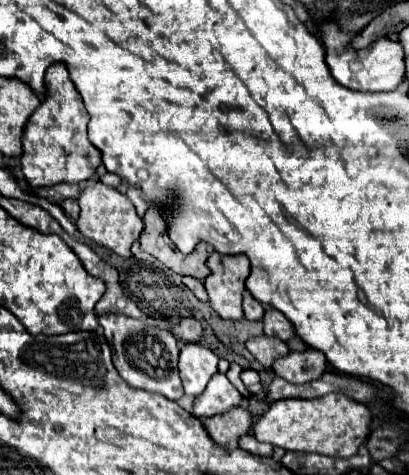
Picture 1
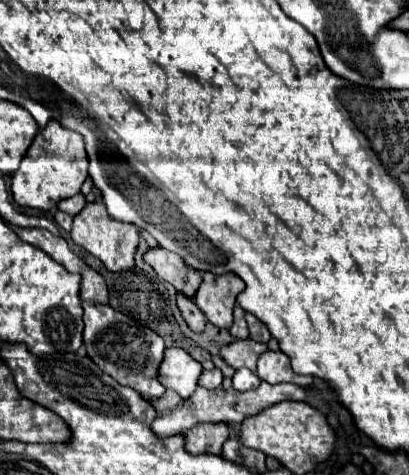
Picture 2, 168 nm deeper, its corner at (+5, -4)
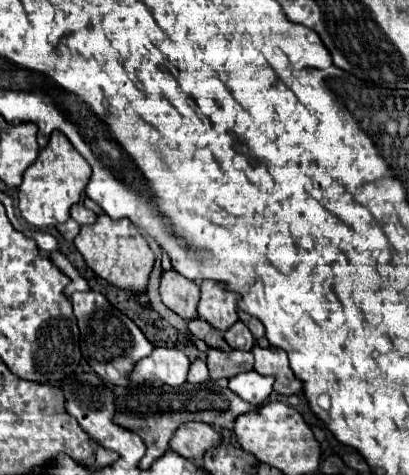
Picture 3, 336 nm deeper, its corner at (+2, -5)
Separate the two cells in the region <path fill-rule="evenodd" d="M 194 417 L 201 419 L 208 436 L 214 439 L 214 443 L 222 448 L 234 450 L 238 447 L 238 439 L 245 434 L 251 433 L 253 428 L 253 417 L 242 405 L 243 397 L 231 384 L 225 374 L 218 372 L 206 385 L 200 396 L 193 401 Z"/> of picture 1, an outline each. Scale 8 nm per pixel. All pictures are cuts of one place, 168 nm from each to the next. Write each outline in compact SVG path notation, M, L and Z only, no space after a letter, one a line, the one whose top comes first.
M218 372L206 385L204 392L195 397L193 402L194 417L205 419L242 406L243 397L226 375Z
M244 405L231 408L230 411L222 412L221 415L201 419L201 421L208 436L214 439L214 443L228 450L239 448L238 439L251 433L254 423L251 413L245 409Z

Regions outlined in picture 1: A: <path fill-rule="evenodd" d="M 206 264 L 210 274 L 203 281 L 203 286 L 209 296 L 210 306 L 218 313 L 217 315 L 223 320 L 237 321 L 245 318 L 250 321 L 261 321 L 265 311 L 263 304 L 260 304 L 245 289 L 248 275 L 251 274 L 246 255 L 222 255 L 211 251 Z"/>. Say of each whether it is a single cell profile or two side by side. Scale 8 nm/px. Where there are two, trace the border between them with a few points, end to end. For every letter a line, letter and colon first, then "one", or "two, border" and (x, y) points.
A: two, border (246, 290), (242, 295), (244, 317)

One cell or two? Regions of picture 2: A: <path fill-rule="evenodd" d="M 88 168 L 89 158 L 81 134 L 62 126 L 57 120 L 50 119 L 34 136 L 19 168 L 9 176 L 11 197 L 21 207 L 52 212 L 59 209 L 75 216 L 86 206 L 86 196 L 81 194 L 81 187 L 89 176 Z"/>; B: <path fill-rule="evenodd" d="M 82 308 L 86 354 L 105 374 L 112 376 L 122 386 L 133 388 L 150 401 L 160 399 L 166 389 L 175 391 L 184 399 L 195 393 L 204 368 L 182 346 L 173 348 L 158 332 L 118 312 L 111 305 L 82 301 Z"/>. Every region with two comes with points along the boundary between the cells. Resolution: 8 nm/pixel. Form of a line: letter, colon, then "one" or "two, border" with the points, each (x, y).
A: two, border (80, 191), (63, 198), (55, 206), (56, 208)
B: two, border (169, 345), (164, 350), (158, 371), (159, 380), (166, 388)

